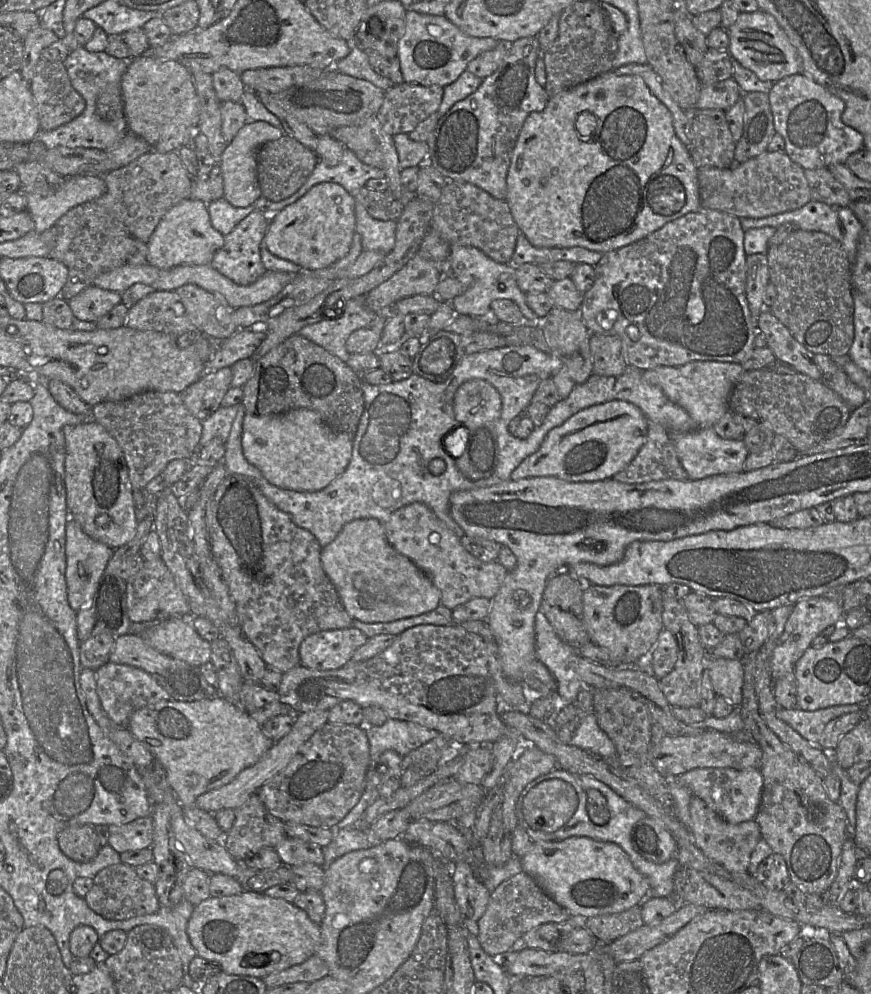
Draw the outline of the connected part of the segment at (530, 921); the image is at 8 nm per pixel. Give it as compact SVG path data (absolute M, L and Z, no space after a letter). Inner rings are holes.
M521 871L502 882L492 893L484 915L477 921L479 932L476 936L483 950L495 957L503 957L513 950L515 942L528 931L546 923L563 923L570 918L569 912L556 903L529 874Z

